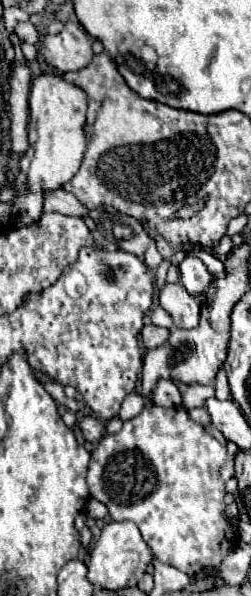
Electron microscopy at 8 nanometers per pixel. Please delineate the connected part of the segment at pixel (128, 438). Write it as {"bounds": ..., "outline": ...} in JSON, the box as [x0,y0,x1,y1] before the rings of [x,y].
{"bounds":[88,403,234,577],"outline":[[[146,403],[144,409],[124,421],[118,433],[106,433],[88,463],[88,487],[90,497],[108,507],[108,515],[114,521],[134,521],[150,545],[154,557],[170,567],[194,577],[202,567],[218,567],[224,559],[224,551],[230,551],[232,525],[226,519],[224,483],[234,475],[234,459],[228,457],[226,447],[204,431],[202,425],[188,417],[184,407],[160,407]]]}

